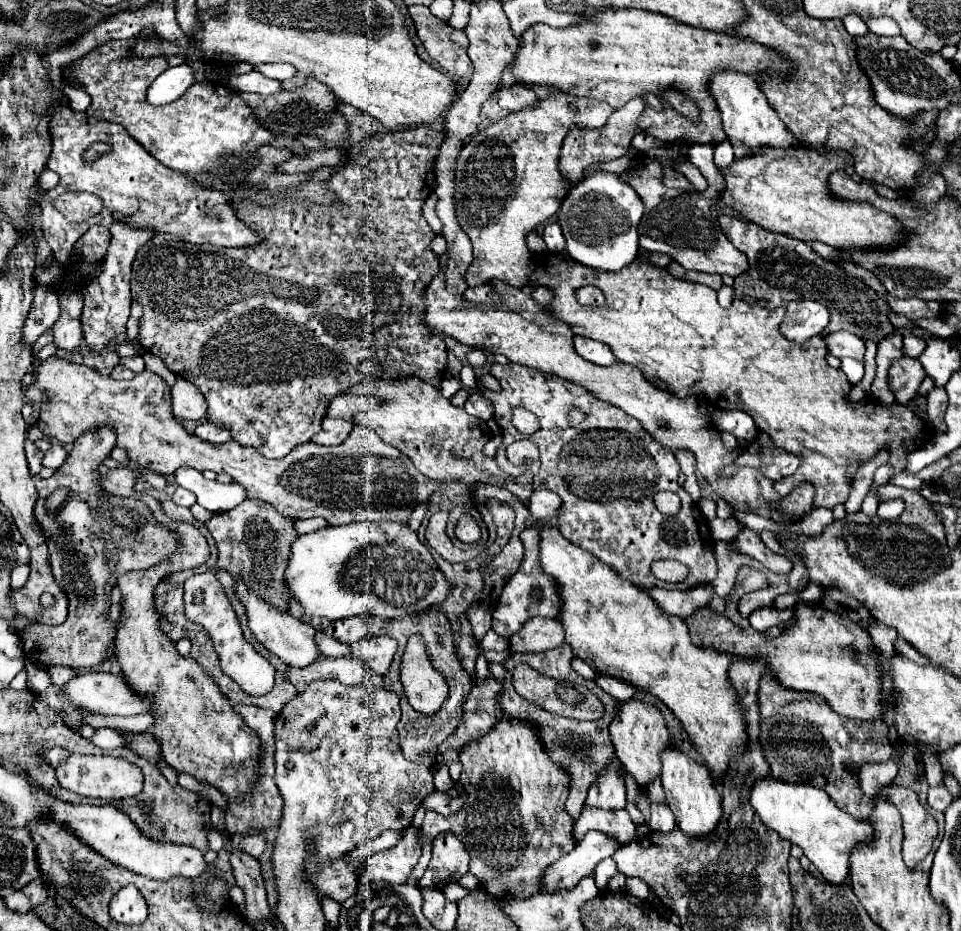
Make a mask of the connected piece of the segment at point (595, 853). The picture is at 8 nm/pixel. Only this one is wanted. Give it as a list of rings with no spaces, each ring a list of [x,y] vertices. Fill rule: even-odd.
[[[587,832],[583,840],[568,854],[553,862],[543,878],[539,880],[539,892],[555,892],[563,888],[573,888],[581,878],[593,874],[599,860],[613,856],[619,848],[615,838],[599,832]]]

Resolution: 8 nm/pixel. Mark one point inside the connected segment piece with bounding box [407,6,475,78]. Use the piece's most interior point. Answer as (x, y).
(447, 46)

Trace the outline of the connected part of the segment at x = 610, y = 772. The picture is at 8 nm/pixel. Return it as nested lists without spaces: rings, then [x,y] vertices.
[[[613,762],[611,768],[607,768],[595,784],[591,784],[587,794],[587,806],[613,810],[613,808],[625,808],[625,784],[623,776],[619,772],[619,766]]]

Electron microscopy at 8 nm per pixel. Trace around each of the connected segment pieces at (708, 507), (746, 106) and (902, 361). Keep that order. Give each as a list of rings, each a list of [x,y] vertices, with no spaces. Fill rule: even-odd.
[[[701,498],[697,506],[699,506],[699,510],[703,512],[703,516],[705,516],[709,522],[715,518],[715,510],[717,510],[715,500],[711,500],[711,498]]]
[[[721,72],[715,74],[711,78],[711,94],[715,98],[715,102],[719,102],[719,112],[721,112],[721,120],[723,120],[723,128],[727,138],[731,140],[731,144],[735,144],[739,150],[735,150],[735,156],[745,156],[749,154],[753,148],[759,146],[791,146],[793,144],[793,136],[791,132],[785,128],[783,122],[779,122],[777,112],[769,106],[769,102],[765,100],[765,96],[761,94],[755,78],[751,78],[749,74],[739,74],[739,72]]]
[[[899,358],[899,362],[891,364],[889,370],[889,388],[893,390],[899,404],[909,404],[919,390],[919,384],[925,378],[923,366],[915,358]]]

